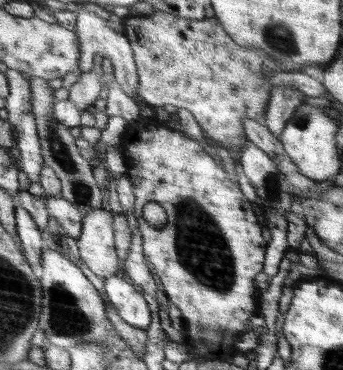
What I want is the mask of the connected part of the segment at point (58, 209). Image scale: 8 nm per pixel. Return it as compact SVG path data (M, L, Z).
M63 194L48 195L47 205L53 218L58 219L68 231L69 237L79 239L85 228L85 215L76 204Z

